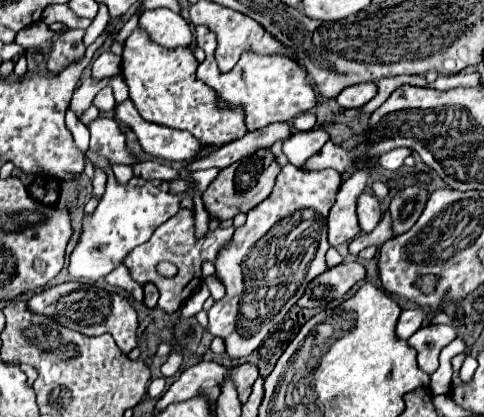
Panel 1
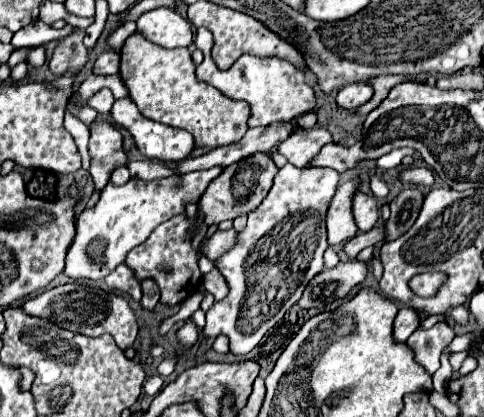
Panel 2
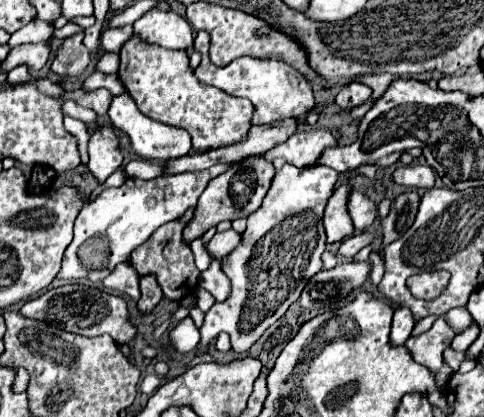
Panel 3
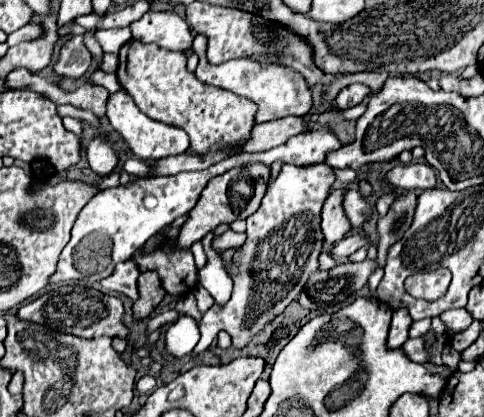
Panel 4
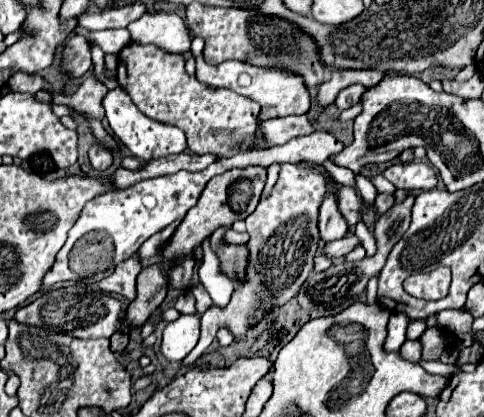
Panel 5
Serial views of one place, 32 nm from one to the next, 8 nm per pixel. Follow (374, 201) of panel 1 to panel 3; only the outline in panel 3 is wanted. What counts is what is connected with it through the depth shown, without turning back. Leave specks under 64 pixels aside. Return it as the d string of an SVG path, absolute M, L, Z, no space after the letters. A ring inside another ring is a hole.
M352 192L350 194L350 202L348 202L348 210L352 216L352 222L356 226L356 232L364 232L368 226L372 226L372 222L378 216L378 206L372 198L368 198L362 192Z

